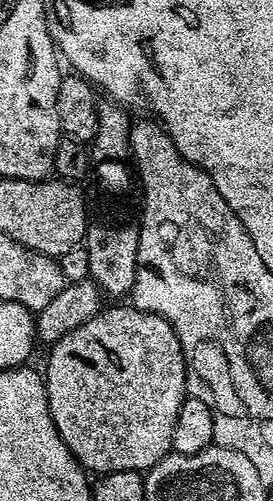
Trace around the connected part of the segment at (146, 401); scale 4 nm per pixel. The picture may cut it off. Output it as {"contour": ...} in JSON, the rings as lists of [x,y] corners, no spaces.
{"contour":[[[133,305],[112,307],[110,309],[106,307],[92,319],[86,319],[84,323],[74,327],[66,335],[62,335],[62,339],[55,341],[47,352],[48,366],[42,369],[42,376],[46,387],[46,395],[48,396],[50,415],[54,419],[54,427],[58,427],[58,435],[62,435],[62,443],[66,443],[66,447],[74,455],[74,459],[78,464],[83,465],[89,474],[103,475],[105,473],[117,473],[118,471],[134,471],[143,474],[156,466],[164,456],[172,452],[174,422],[178,419],[178,407],[182,407],[188,391],[188,384],[186,383],[186,366],[184,364],[182,343],[169,321],[162,319],[156,313],[143,312]]]}

